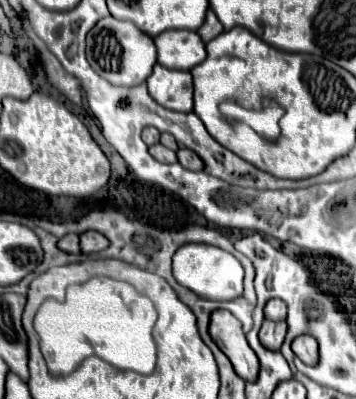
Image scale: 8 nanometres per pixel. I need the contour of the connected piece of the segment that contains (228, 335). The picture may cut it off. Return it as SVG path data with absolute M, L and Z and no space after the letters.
M216 309L210 315L210 337L220 347L220 351L234 363L234 369L244 381L254 381L258 377L258 357L246 343L240 321L226 309Z

